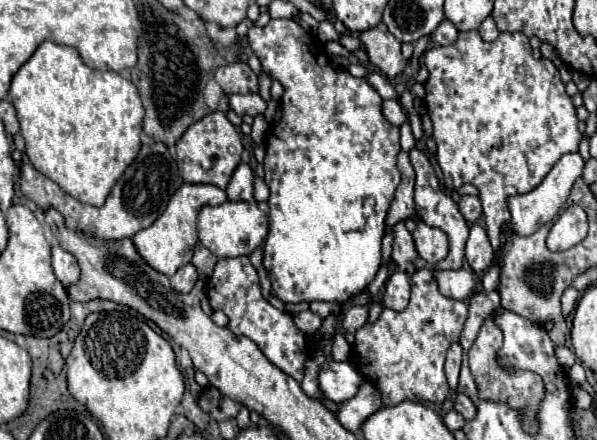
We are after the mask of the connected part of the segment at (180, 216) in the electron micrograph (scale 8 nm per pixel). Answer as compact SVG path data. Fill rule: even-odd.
M182 184L174 196L170 198L166 210L152 226L144 228L138 232L132 242L138 250L138 254L158 272L172 276L182 264L188 264L194 254L194 246L198 242L198 232L196 232L196 218L202 206L206 204L222 204L226 202L226 192L220 188L214 188L210 184Z

